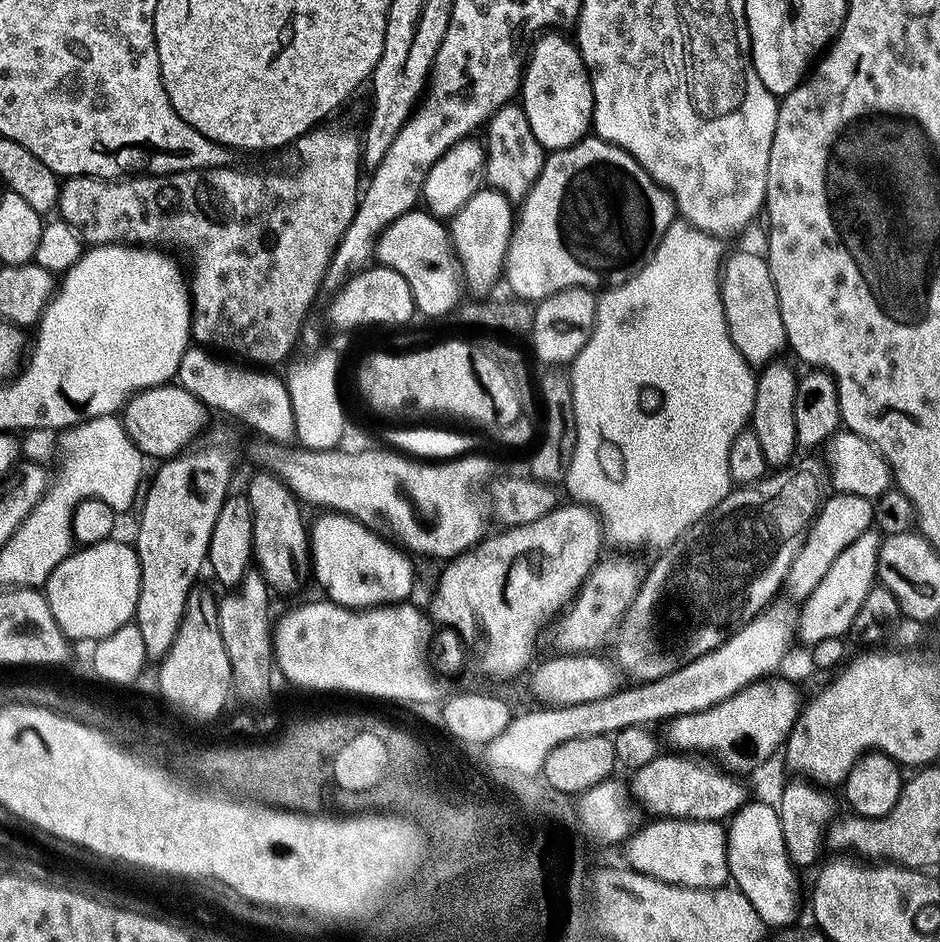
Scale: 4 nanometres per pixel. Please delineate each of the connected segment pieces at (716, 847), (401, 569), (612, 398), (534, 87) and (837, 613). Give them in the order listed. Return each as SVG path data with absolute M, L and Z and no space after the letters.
M656 818L651 822L645 828L637 827L627 837L623 845L627 867L683 888L723 888L729 883L727 831L723 823L671 818Z
M331 510L310 524L310 572L330 601L346 608L365 609L407 601L416 572L409 557L395 543L387 544L355 516Z
M674 222L666 230L664 237L658 242L658 246L654 250L654 254L646 262L646 266L642 266L642 270L638 270L638 274L634 274L626 282L617 284L615 288L610 288L599 293L596 302L596 325L590 334L590 338L586 342L586 346L576 355L576 359L570 365L570 379L572 381L572 419L574 421L574 443L571 445L572 461L568 463L568 472L562 481L563 487L568 487L568 492L573 501L577 504L584 504L587 508L592 509L602 521L602 527L606 533L607 539L612 540L620 548L656 548L655 550L664 550L676 543L683 537L684 533L694 525L699 524L708 513L718 506L718 502L722 502L722 498L726 498L732 491L734 485L732 483L732 475L728 469L728 459L730 458L730 442L734 442L734 438L739 432L745 431L746 425L752 418L752 407L754 406L754 394L756 393L756 376L752 365L747 364L742 358L742 354L734 346L734 342L728 333L726 326L726 318L722 310L722 302L720 301L720 265L722 257L725 255L726 248L723 248L721 241L717 237L712 236L709 232L698 230L692 224L683 222Z
M548 30L535 37L536 45L527 53L518 93L534 138L548 152L569 148L589 135L592 127L592 77L580 56L580 49L560 30Z
M869 530L856 538L854 542L842 550L838 558L830 565L818 586L803 601L798 612L798 636L808 646L822 642L826 638L847 637L854 622L855 615L865 602L866 596L877 583L876 563L880 553L882 536L876 530Z

